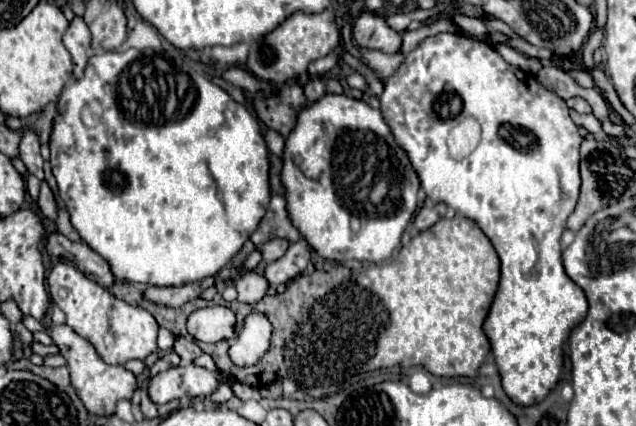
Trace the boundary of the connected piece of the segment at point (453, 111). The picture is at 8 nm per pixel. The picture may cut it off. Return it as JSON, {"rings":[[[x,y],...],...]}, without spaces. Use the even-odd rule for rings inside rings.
{"rings":[[[438,33],[438,35],[432,35],[432,37],[426,37],[420,41],[420,45],[410,51],[406,57],[404,57],[404,63],[396,69],[396,73],[384,81],[384,91],[380,95],[380,111],[384,115],[384,121],[388,123],[396,143],[406,151],[418,179],[420,179],[420,185],[422,189],[426,191],[428,199],[432,203],[446,203],[448,207],[452,207],[456,213],[468,217],[468,219],[474,219],[476,225],[484,231],[484,235],[492,241],[500,261],[502,261],[502,277],[500,277],[500,285],[498,285],[498,293],[494,297],[494,303],[490,307],[490,313],[484,321],[484,331],[490,339],[490,345],[492,345],[492,355],[494,355],[494,361],[500,369],[500,377],[502,377],[502,387],[504,391],[508,393],[508,397],[516,403],[522,403],[522,405],[530,405],[530,403],[538,403],[542,401],[550,389],[558,383],[560,379],[560,373],[562,373],[562,363],[564,363],[564,351],[562,351],[562,345],[566,343],[570,331],[582,323],[582,319],[586,317],[588,313],[588,301],[586,301],[586,295],[584,291],[566,275],[564,267],[562,267],[562,259],[560,259],[560,253],[562,253],[562,247],[560,247],[560,235],[562,231],[566,229],[566,219],[568,215],[574,211],[576,207],[576,201],[578,201],[578,195],[580,195],[580,171],[578,171],[578,165],[580,165],[580,143],[582,143],[582,135],[578,133],[578,127],[574,125],[574,121],[570,119],[570,111],[568,111],[568,105],[562,97],[554,95],[552,91],[548,91],[546,87],[542,87],[534,75],[506,63],[502,59],[502,55],[486,41],[478,41],[478,39],[472,39],[472,37],[466,37],[466,35],[460,35],[460,33]],[[464,117],[474,117],[480,121],[482,125],[482,141],[480,145],[474,149],[474,153],[462,161],[454,161],[448,153],[448,147],[446,147],[446,137],[450,133],[450,129],[462,121]]]}

